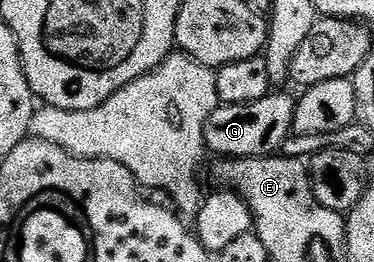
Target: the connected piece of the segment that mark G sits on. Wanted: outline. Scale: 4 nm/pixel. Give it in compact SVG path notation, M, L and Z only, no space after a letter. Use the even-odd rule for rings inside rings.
M273 90L268 95L258 98L258 102L245 104L221 104L210 114L204 128L204 143L209 153L217 152L220 158L243 158L246 156L267 156L275 153L292 132L292 119L296 109L296 100L288 97L284 90Z

